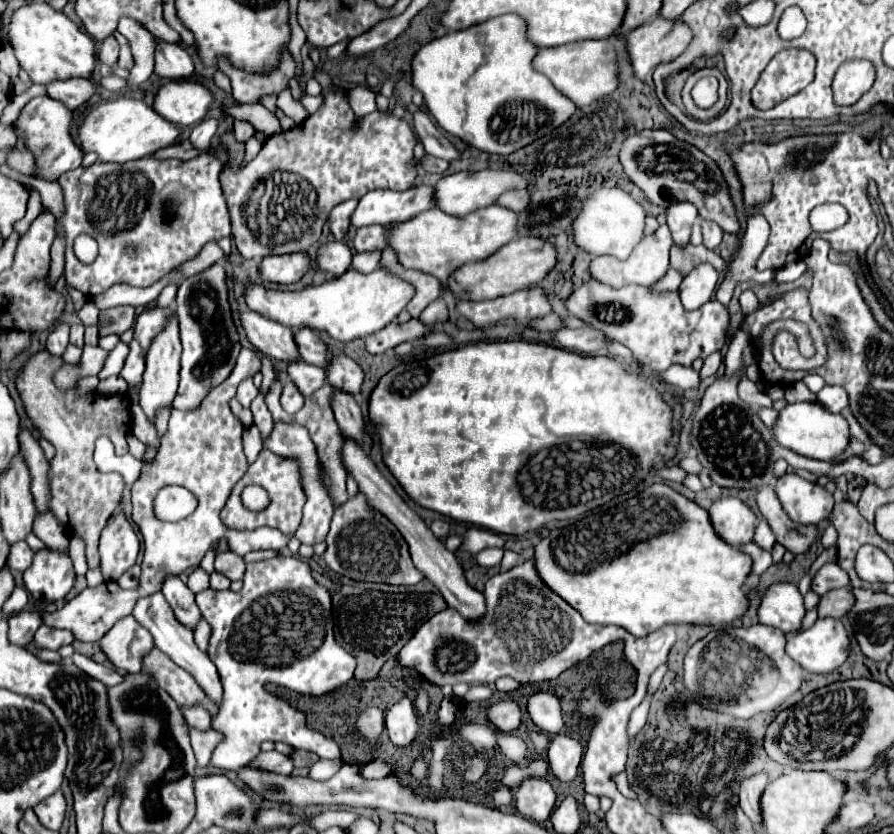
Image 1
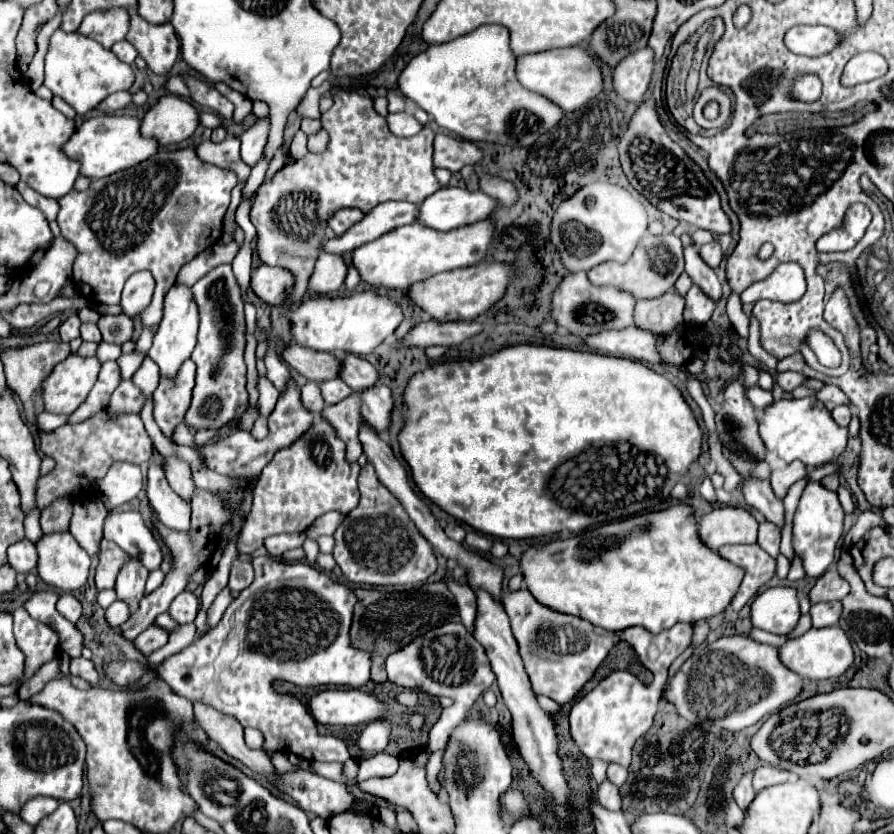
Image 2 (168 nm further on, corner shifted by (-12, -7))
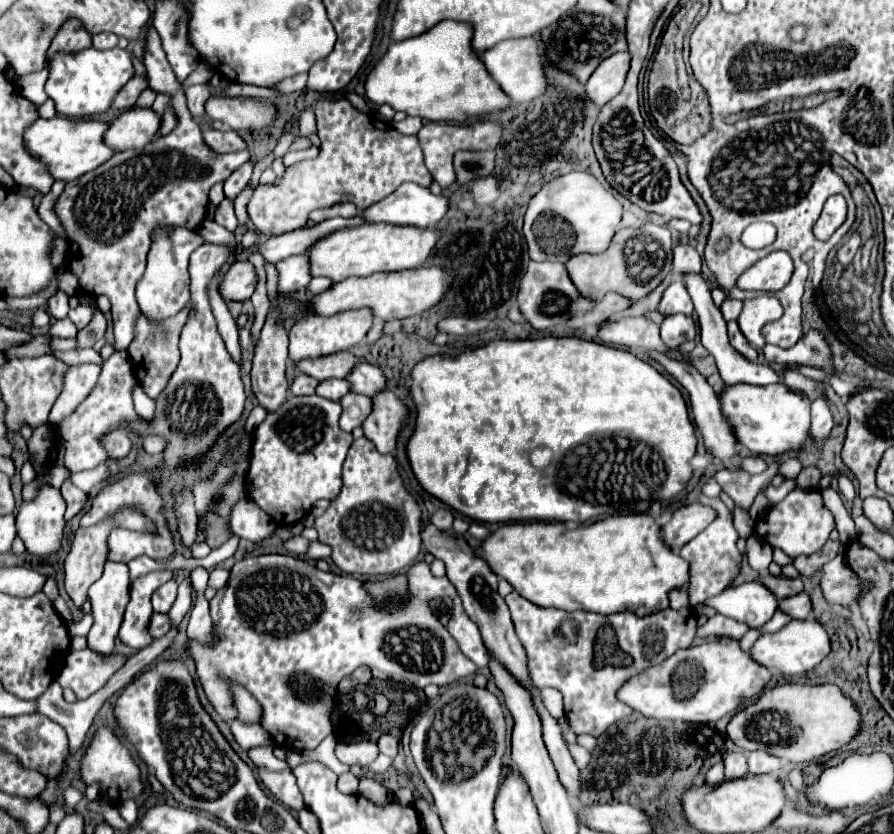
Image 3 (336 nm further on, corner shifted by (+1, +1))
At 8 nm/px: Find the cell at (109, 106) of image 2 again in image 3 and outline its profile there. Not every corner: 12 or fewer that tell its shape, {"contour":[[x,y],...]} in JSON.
{"contour":[[142,76],[130,78],[114,96],[112,110],[128,110],[148,88]]}

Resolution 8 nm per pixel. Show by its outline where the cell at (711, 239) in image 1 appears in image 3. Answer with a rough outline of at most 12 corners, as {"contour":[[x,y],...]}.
{"contour":[[690,244],[674,248],[674,274],[700,272],[702,258]]}

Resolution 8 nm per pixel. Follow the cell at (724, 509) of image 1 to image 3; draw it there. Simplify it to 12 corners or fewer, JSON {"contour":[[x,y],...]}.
{"contour":[[698,502],[674,512],[662,538],[680,552],[716,512]]}

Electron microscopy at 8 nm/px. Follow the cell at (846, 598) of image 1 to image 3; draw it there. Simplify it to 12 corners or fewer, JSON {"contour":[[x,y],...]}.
{"contour":[[806,592],[782,600],[778,608],[790,618],[802,620],[812,614]]}

